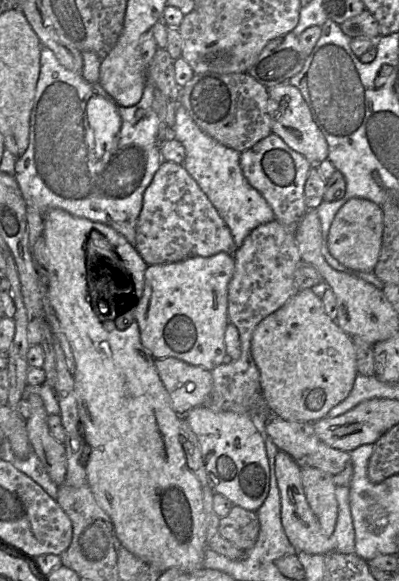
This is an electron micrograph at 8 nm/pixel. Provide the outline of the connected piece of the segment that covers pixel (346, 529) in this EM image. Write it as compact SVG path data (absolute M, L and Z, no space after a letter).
M349 486L336 487L338 516L335 530L331 535L334 539L334 551L344 554L355 553L355 531L350 510L349 493Z

